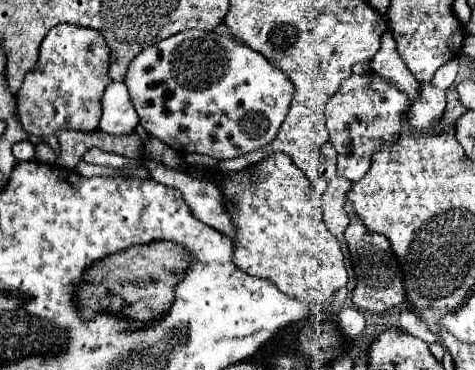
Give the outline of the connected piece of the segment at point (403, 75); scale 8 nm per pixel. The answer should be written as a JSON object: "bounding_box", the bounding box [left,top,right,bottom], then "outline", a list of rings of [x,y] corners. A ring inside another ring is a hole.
{"bounding_box":[370,32,418,100],"outline":[[[390,32],[384,34],[380,52],[372,58],[370,66],[376,74],[386,76],[390,82],[396,82],[396,86],[400,86],[400,90],[404,90],[412,100],[418,96],[418,82],[416,82],[416,78],[412,78],[412,74],[406,70],[402,58],[398,56],[396,42],[390,36]]]}

